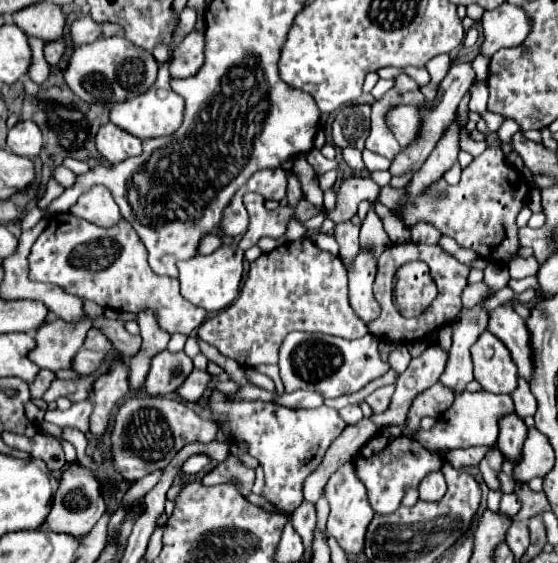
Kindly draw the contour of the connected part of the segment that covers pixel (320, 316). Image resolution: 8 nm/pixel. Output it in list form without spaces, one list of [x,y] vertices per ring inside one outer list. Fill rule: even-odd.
[[[309,237],[289,241],[269,253],[263,253],[249,267],[247,279],[239,297],[215,317],[209,317],[199,327],[199,337],[213,347],[217,347],[225,357],[235,359],[241,367],[259,367],[263,363],[277,363],[279,345],[291,331],[309,331],[309,333],[327,333],[343,339],[359,339],[367,333],[367,327],[349,307],[347,299],[347,271],[341,259],[329,251],[319,249]]]

